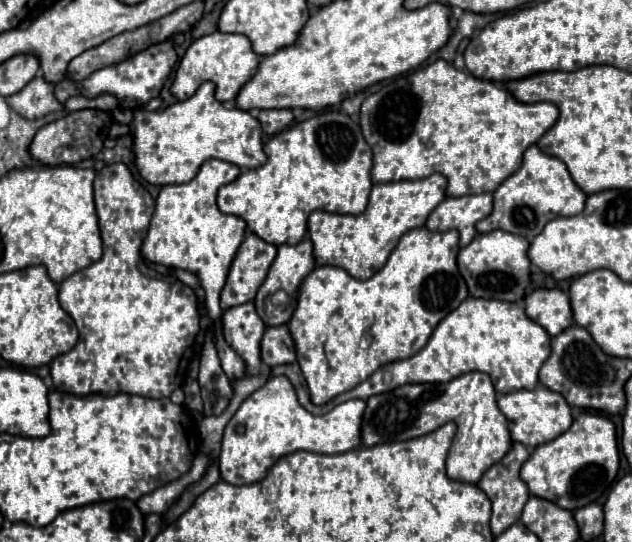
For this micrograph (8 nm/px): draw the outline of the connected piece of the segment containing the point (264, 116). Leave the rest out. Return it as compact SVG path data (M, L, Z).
M262 110L258 114L258 120L260 120L264 134L272 136L284 130L292 122L292 110Z

